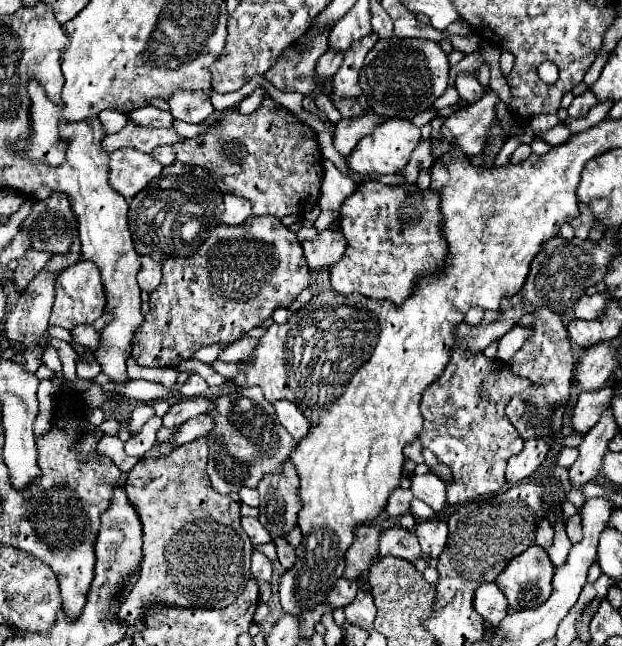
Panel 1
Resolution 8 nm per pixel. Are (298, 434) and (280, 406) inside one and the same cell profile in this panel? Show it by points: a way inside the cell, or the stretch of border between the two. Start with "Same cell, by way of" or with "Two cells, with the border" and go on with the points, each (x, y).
Same cell, by way of (300, 423)

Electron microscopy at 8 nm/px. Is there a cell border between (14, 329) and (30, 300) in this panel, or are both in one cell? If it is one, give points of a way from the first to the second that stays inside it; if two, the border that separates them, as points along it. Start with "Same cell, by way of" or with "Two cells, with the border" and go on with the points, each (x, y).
Same cell, by way of (14, 322)

